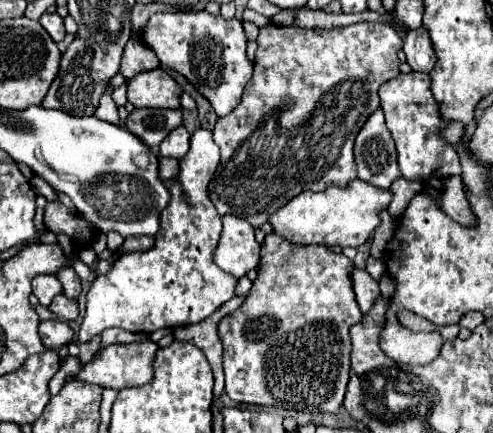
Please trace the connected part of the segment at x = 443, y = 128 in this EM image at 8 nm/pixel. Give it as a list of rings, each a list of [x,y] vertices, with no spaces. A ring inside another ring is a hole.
[[[408,73],[398,75],[396,79],[386,81],[380,87],[380,107],[386,115],[386,125],[396,141],[398,165],[402,177],[424,181],[428,177],[450,177],[460,175],[460,159],[452,145],[462,137],[462,125],[446,125],[440,117],[438,105],[430,91],[430,77],[424,73]]]

